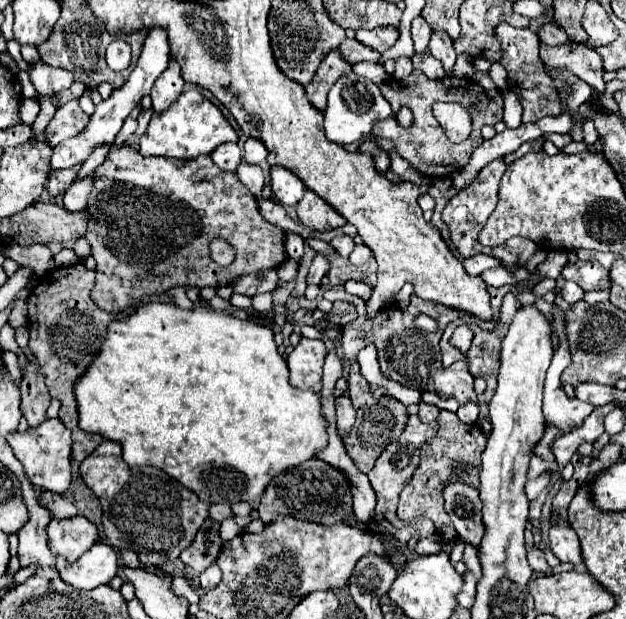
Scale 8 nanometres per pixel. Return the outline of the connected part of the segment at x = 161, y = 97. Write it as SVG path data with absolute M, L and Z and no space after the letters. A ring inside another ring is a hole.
M171 58L169 60L169 68L157 78L157 82L151 88L151 100L155 102L155 112L163 112L167 110L183 92L183 78L179 72L177 62Z

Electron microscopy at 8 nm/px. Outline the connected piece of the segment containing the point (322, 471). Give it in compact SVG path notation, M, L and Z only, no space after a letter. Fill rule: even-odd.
M311 458L309 462L303 462L301 466L293 466L277 474L277 478L269 482L265 494L261 496L257 512L263 522L273 522L279 514L309 520L309 522L321 522L321 524L345 522L353 514L347 478L337 468L329 466L327 462Z

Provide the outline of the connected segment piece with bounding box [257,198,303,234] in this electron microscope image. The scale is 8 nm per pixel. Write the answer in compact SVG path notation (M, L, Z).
M261 198L257 204L259 204L259 212L263 214L263 218L265 218L267 222L279 226L285 234L289 234L289 232L303 232L303 226L301 226L299 222L295 222L295 220L285 212L285 208L283 208L281 204L277 204L277 202L273 202L273 200L263 200L263 198Z

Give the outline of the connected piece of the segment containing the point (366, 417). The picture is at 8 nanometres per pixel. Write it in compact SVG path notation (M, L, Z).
M353 362L351 364L351 370L349 370L349 398L353 402L355 412L357 412L357 420L355 420L353 430L343 438L343 444L345 444L351 460L355 462L355 466L361 472L369 472L373 468L375 460L379 458L381 450L387 444L395 442L403 434L403 428L407 424L407 410L405 410L405 406L399 400L389 398L389 396L385 396L381 400L375 400L369 394L367 380L361 376L357 362Z

